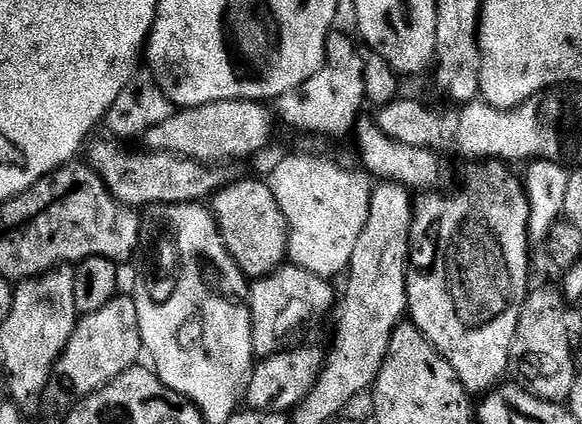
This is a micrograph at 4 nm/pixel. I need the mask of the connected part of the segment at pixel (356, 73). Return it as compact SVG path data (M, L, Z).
M331 33L326 40L326 61L311 73L304 84L277 95L277 115L280 122L308 134L323 134L326 138L342 138L353 131L359 121L358 113L367 101L362 79L363 55L354 47L349 34Z

